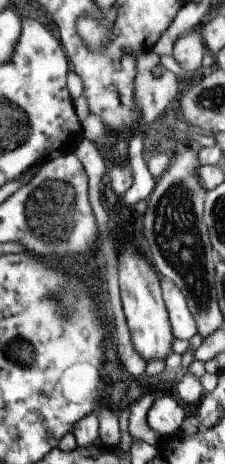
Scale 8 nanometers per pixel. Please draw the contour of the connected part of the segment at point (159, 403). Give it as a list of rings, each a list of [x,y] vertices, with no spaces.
[[[166,395],[162,400],[154,400],[146,411],[145,419],[154,432],[172,436],[177,434],[185,415],[182,406]]]

